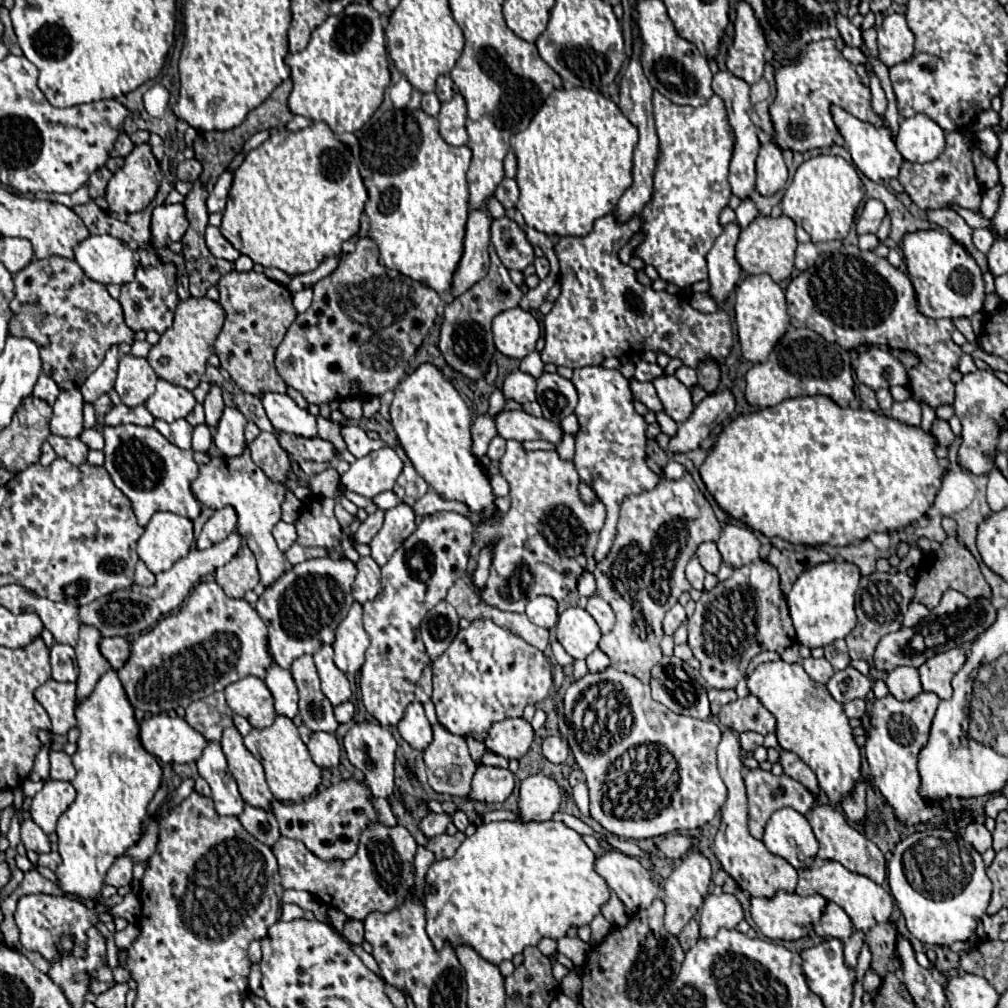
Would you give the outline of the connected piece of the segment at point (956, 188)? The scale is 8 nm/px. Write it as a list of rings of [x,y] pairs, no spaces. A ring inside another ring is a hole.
[[[952,131],[946,135],[946,149],[942,155],[930,163],[910,163],[902,161],[898,181],[902,183],[908,197],[920,207],[920,209],[942,209],[946,203],[958,203],[964,209],[978,211],[982,201],[982,189],[974,175],[974,165],[970,157],[970,149],[966,145],[968,137],[960,131]]]

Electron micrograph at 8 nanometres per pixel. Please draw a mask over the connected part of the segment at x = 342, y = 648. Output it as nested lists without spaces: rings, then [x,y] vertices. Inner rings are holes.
[[[352,603],[348,615],[336,629],[336,641],[332,643],[334,649],[334,663],[340,671],[356,675],[360,665],[364,665],[364,653],[370,641],[362,627],[362,605]]]

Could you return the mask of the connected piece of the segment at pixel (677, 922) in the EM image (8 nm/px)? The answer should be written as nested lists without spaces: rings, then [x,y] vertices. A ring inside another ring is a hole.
[[[690,853],[682,859],[682,865],[678,865],[672,875],[664,883],[664,895],[662,901],[666,905],[666,915],[664,915],[664,927],[670,935],[678,937],[678,933],[688,925],[688,921],[696,915],[696,911],[702,907],[704,897],[708,895],[708,885],[710,885],[710,861],[702,853]]]

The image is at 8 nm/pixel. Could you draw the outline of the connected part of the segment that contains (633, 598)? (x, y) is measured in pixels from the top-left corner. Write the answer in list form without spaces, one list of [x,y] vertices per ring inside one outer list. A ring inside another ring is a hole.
[[[664,485],[624,501],[616,541],[608,557],[594,569],[598,595],[616,613],[612,633],[604,635],[600,641],[600,649],[610,657],[612,667],[638,677],[642,683],[650,681],[650,669],[662,657],[660,641],[664,637],[664,613],[676,605],[680,593],[690,591],[684,567],[700,543],[718,541],[718,537],[720,523],[712,507],[700,507],[698,519],[674,517],[666,511]]]

